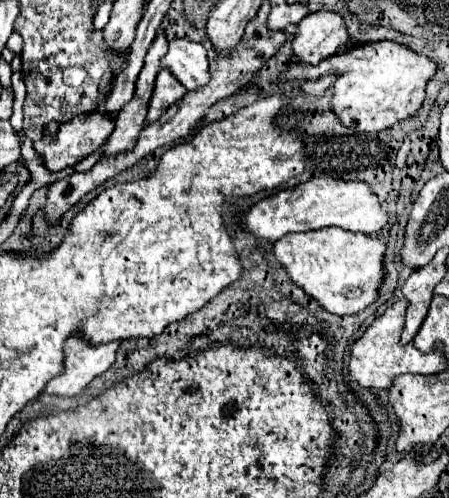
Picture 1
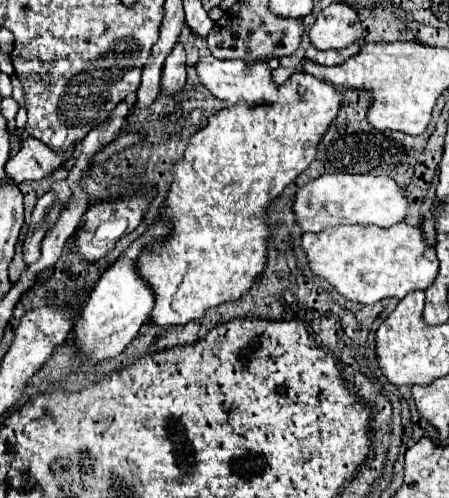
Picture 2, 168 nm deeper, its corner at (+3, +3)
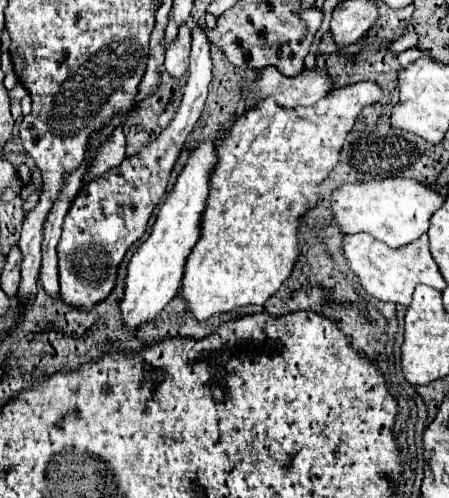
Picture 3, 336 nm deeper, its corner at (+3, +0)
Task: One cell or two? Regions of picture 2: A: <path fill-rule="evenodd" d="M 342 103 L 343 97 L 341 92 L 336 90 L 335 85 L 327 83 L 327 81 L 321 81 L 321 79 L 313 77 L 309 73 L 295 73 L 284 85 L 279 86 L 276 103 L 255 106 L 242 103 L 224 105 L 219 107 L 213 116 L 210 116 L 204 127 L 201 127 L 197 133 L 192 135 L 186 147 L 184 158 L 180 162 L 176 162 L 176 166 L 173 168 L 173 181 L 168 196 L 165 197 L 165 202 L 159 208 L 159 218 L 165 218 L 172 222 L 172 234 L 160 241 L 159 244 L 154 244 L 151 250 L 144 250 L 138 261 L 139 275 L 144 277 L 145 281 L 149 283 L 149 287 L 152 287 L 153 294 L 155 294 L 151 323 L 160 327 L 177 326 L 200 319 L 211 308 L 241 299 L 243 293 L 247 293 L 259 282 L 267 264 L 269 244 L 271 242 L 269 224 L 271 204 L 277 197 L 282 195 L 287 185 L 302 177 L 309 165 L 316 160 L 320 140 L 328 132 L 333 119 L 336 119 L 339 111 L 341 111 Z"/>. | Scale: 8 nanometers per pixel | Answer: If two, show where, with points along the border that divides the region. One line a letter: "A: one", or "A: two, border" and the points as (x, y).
A: one

